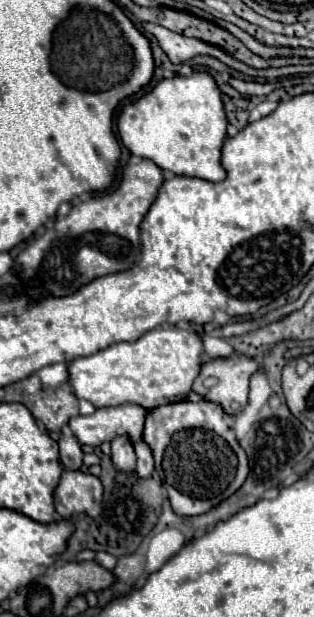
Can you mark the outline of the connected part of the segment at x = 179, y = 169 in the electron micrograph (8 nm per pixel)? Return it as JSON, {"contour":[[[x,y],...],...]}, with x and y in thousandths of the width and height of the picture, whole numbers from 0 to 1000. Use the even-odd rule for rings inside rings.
{"contour":[[[662,115],[516,128],[446,160],[395,170],[376,186],[376,219],[414,248],[478,258],[554,284],[631,287],[675,297],[720,287],[701,267],[720,203],[707,151]]]}

